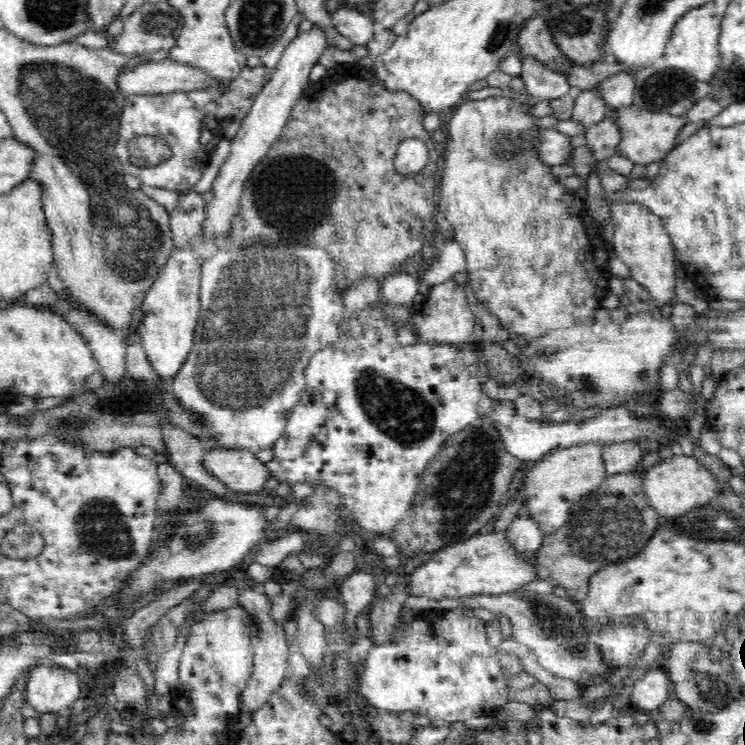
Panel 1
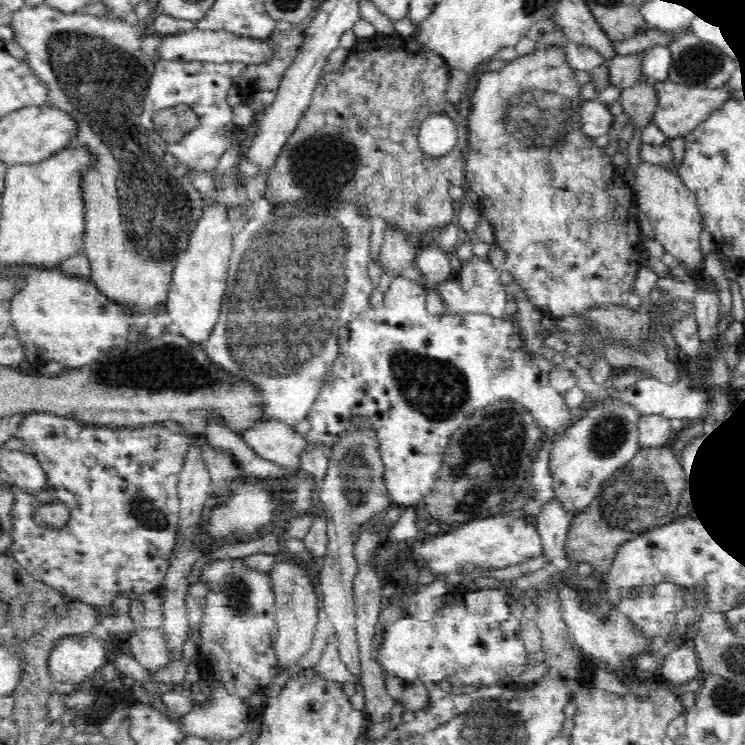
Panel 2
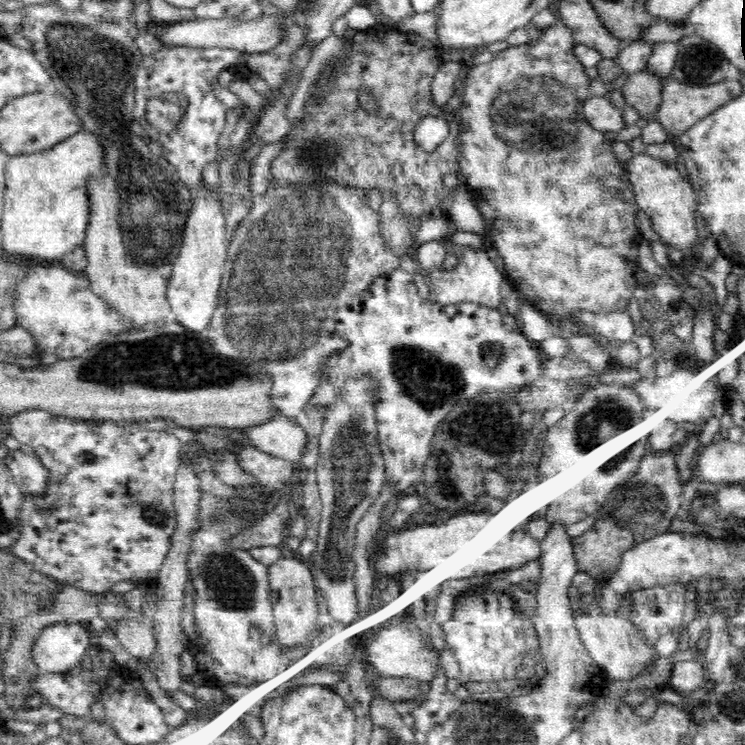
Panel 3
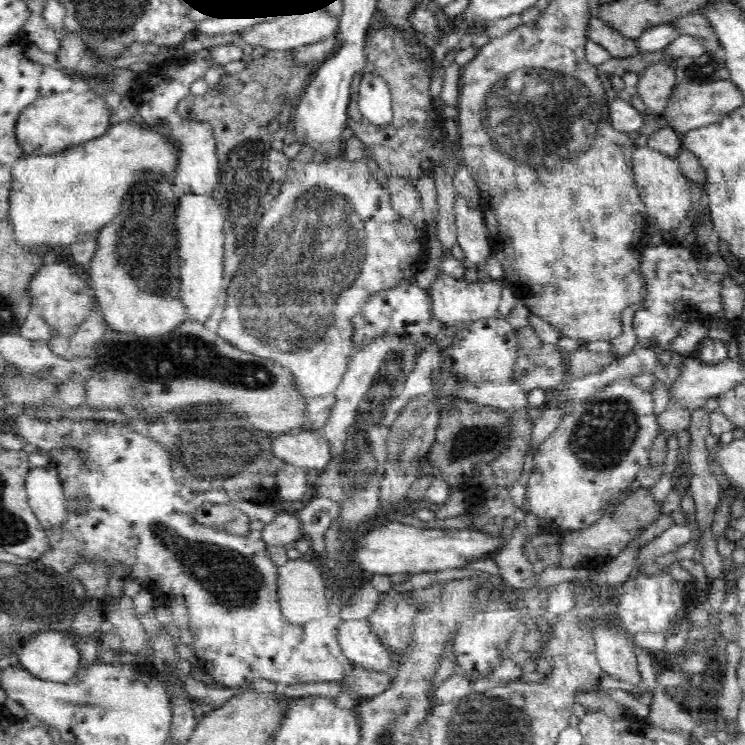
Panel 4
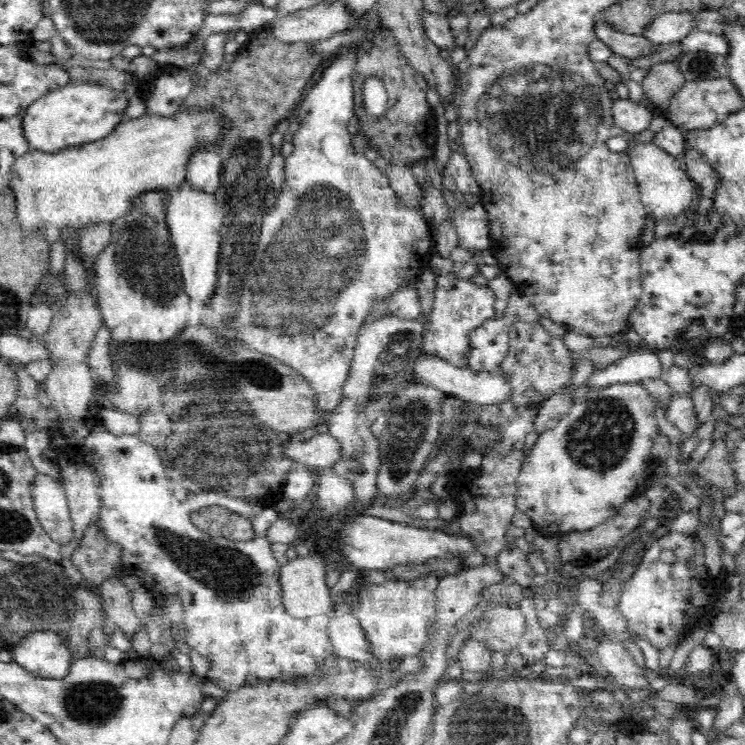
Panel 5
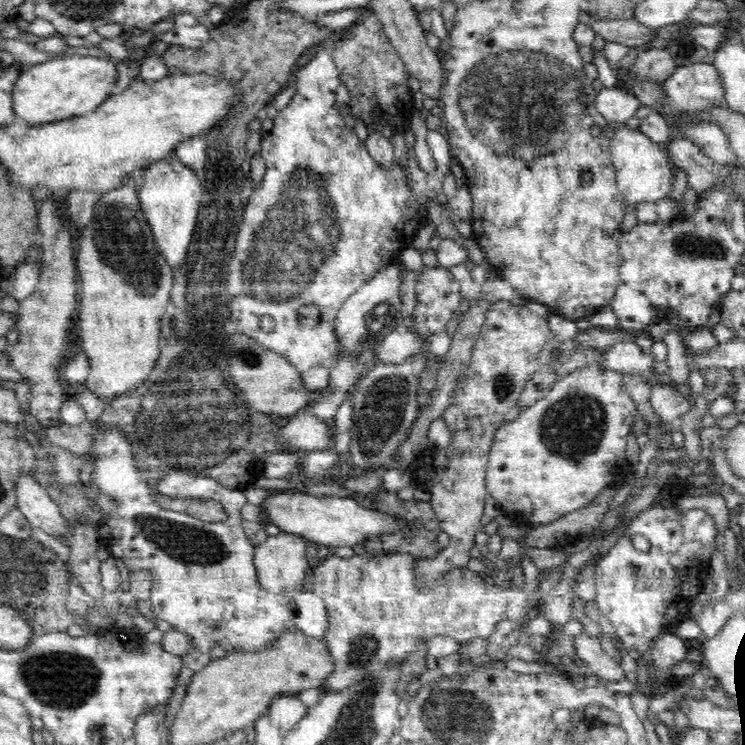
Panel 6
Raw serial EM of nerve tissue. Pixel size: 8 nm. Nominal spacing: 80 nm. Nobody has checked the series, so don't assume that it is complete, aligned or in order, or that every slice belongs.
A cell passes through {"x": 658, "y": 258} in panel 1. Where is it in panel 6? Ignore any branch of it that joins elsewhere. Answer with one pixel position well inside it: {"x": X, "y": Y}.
{"x": 645, "y": 173}

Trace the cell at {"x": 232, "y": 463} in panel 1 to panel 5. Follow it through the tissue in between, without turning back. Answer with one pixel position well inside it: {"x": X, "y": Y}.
{"x": 319, "y": 451}

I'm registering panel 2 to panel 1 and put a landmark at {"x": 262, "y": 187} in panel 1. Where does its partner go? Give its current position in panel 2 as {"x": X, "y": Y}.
{"x": 292, "y": 159}

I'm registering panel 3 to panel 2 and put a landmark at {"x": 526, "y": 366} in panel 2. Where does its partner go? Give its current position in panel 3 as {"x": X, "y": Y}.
{"x": 519, "y": 356}

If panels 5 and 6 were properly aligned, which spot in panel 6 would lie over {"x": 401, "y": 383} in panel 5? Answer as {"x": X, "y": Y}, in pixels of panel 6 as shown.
{"x": 377, "y": 366}

